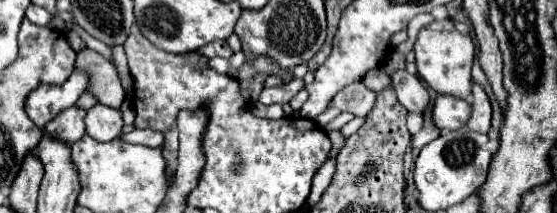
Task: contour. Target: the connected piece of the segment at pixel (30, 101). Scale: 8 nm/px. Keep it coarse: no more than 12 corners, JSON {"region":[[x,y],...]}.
{"region":[[75,71],[63,85],[41,85],[25,101],[43,129],[87,87]]}

